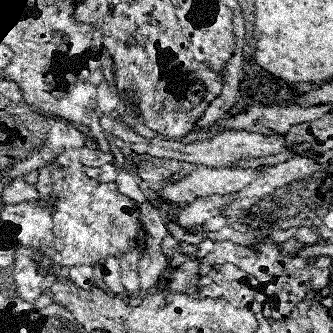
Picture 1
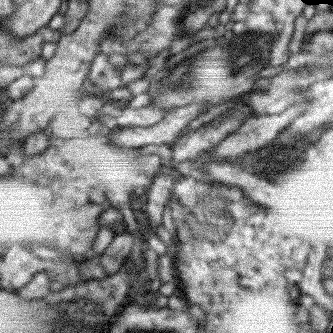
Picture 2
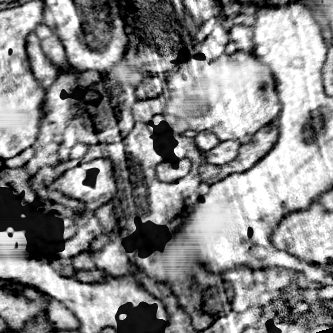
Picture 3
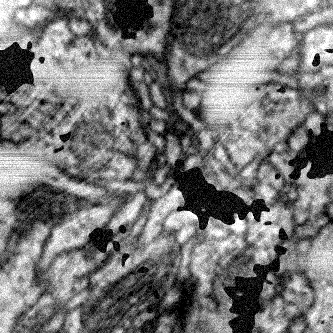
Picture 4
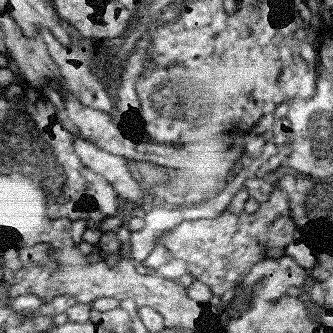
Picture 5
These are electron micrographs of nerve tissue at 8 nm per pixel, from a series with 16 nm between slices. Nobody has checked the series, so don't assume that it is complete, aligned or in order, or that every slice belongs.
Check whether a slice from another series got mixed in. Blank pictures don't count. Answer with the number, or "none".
3

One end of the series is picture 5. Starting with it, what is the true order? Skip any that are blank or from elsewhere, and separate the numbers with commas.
5, 1, 2, 4

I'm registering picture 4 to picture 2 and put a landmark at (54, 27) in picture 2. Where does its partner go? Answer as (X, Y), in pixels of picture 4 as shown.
(305, 239)

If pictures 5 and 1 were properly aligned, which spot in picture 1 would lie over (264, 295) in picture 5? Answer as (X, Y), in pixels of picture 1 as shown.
(26, 243)

